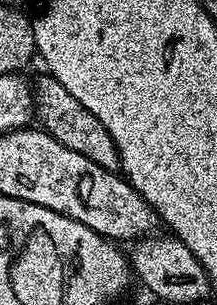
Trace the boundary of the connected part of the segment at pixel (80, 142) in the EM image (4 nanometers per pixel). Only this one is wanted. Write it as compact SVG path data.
M52 76L44 77L33 86L33 109L40 129L59 140L59 144L71 148L71 152L87 156L87 160L99 164L99 168L110 172L120 171L121 157L107 128L103 128L103 124L99 124L99 120L95 120L95 116L91 116L91 112L87 112L87 108L83 108L83 104L79 104L79 100L75 100L75 96L71 96L71 92L67 92L67 88L59 84L59 80Z

